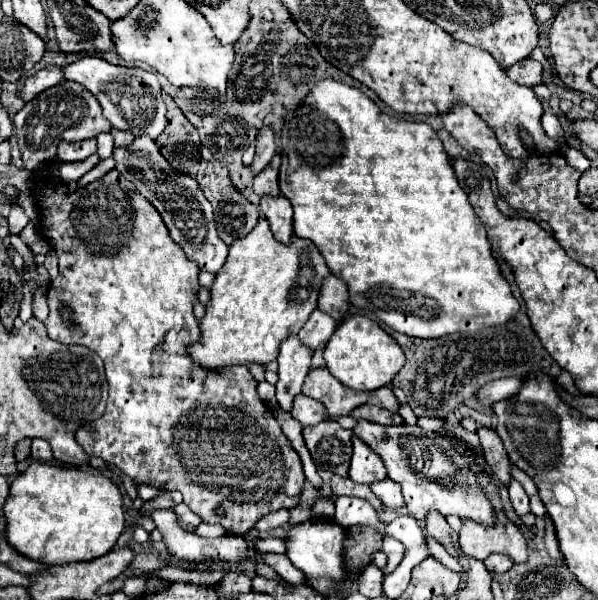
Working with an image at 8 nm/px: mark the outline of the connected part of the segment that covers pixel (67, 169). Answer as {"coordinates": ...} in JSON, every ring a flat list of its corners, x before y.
{"coordinates":[[91,154,89,158,81,160,81,162,63,162,63,164,57,164,57,172,59,176,65,180,65,182,75,182,79,180,83,174,87,174,95,164,99,162,99,156,97,154]]}

